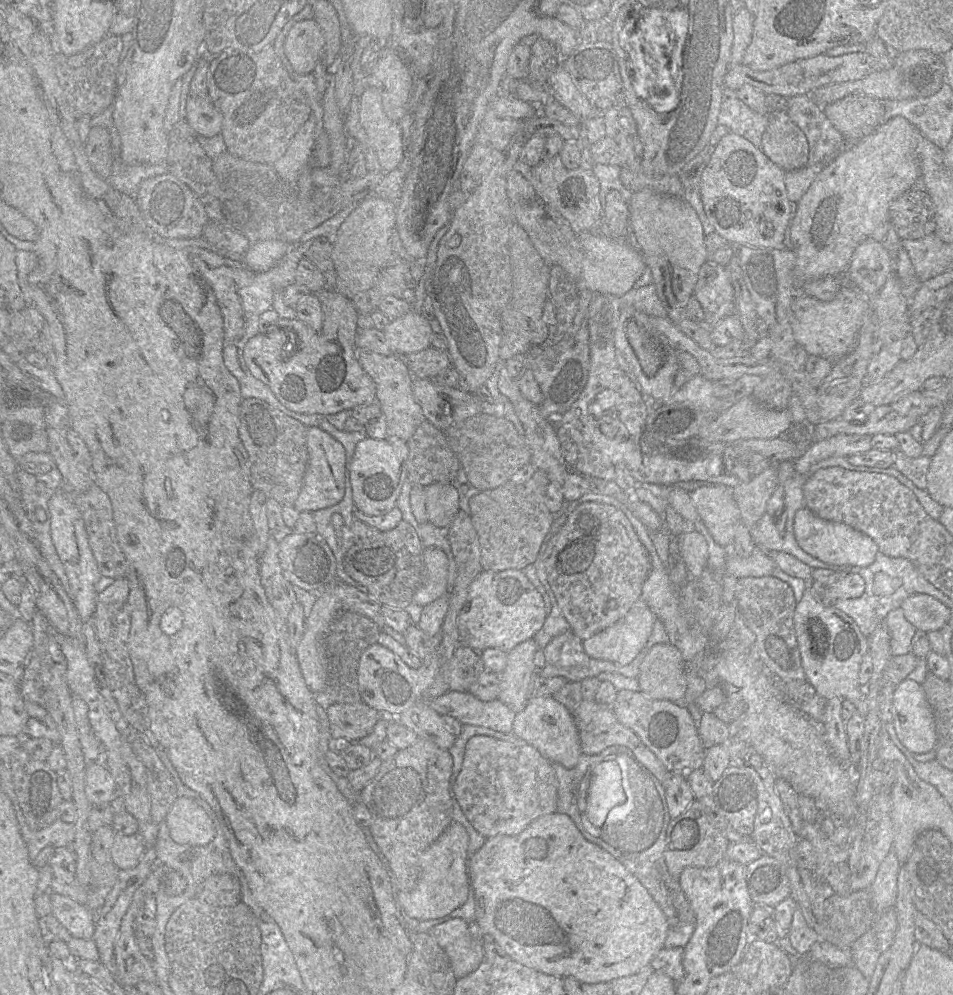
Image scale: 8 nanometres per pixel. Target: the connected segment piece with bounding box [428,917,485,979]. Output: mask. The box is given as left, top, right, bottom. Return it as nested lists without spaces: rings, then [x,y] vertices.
[[[448,919],[432,927],[428,933],[447,954],[457,979],[469,975],[483,962],[483,943],[472,937],[466,920]]]

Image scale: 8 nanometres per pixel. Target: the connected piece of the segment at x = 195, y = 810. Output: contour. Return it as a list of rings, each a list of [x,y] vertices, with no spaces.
[[[185,796],[176,798],[164,823],[170,838],[180,845],[205,846],[217,833],[212,817],[194,799]]]

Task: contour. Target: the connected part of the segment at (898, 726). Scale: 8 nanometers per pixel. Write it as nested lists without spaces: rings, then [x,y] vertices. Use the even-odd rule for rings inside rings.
[[[906,679],[895,686],[892,727],[908,751],[923,754],[935,749],[937,734],[933,710],[918,682]]]

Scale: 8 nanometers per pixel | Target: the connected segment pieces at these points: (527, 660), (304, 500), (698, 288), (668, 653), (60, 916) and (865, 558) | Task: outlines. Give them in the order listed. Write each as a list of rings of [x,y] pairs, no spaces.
[[[533,639],[521,642],[507,652],[507,663],[499,675],[498,700],[517,713],[522,711],[534,695],[538,670],[534,656],[539,649]]]
[[[307,427],[306,439],[308,459],[302,486],[293,506],[297,511],[313,512],[339,502],[344,486],[346,454],[341,443],[319,427]]]
[[[706,261],[698,273],[693,296],[699,301],[704,311],[704,320],[701,322],[705,322],[707,325],[715,325],[735,314],[734,287],[727,266]]]
[[[659,643],[650,649],[646,648],[640,672],[637,677],[638,691],[657,700],[670,700],[684,703],[684,694],[687,690],[685,678],[685,662],[680,650],[672,643]]]
[[[51,891],[51,914],[75,938],[93,940],[96,928],[96,913],[75,900]]]
[[[807,508],[796,512],[793,518],[793,532],[802,550],[826,564],[868,566],[879,554],[876,543],[866,534],[844,523],[823,520]]]

